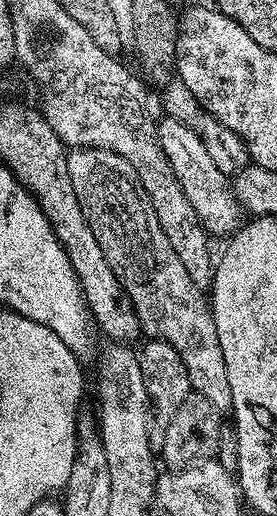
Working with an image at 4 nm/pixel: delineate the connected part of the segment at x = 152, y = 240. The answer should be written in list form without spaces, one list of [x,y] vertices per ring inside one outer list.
[[[74,148],[68,153],[68,176],[72,179],[76,200],[80,200],[80,208],[84,208],[84,216],[88,224],[92,224],[92,232],[96,232],[96,241],[100,243],[104,257],[108,264],[112,264],[112,272],[116,272],[132,300],[143,335],[150,340],[163,338],[176,348],[176,352],[180,352],[180,360],[184,360],[184,368],[188,368],[193,393],[204,396],[204,400],[209,400],[219,412],[233,411],[232,384],[228,384],[228,368],[224,364],[224,352],[220,352],[220,336],[216,336],[216,324],[207,295],[196,288],[192,276],[188,276],[184,264],[180,264],[180,256],[176,256],[172,244],[168,244],[168,236],[164,236],[164,228],[160,228],[160,220],[156,220],[152,200],[148,200],[148,192],[144,184],[140,184],[136,168],[132,168],[124,156],[116,156],[116,152]]]

